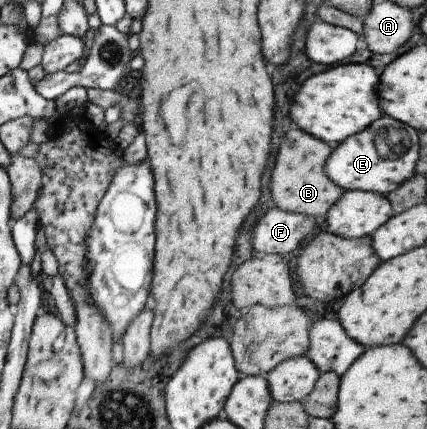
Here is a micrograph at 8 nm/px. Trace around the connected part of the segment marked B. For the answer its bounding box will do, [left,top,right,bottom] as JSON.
[272,127,345,218]

